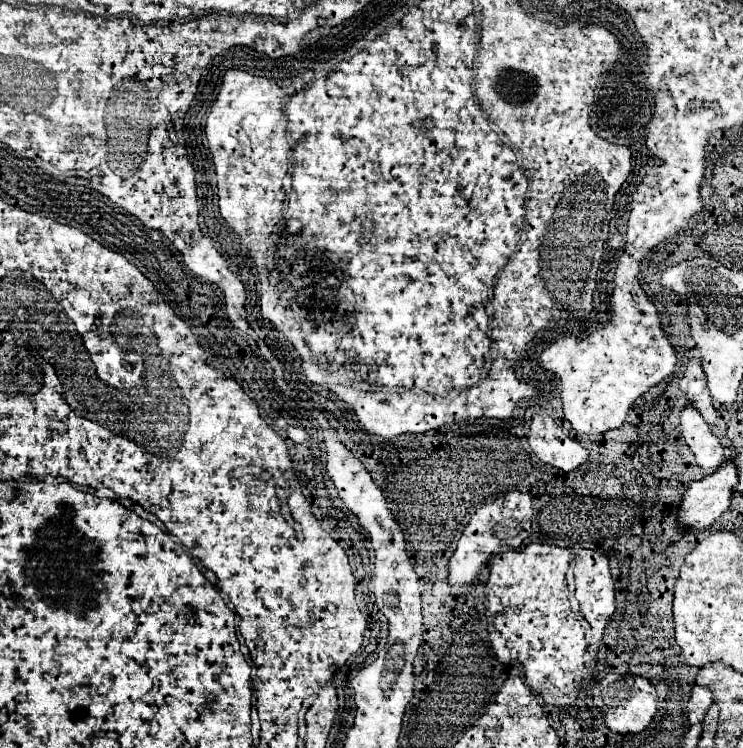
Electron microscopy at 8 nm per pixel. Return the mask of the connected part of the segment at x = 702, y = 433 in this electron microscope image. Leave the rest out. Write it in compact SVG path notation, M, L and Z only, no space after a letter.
M687 405L683 409L681 429L683 429L683 439L687 441L697 459L697 465L703 467L707 473L713 473L725 459L723 447L695 407Z

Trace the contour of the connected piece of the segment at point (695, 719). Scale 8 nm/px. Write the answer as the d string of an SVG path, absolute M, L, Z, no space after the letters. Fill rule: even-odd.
M693 685L691 699L689 699L689 705L687 705L687 719L689 719L689 723L691 725L701 723L705 719L705 713L707 713L707 709L711 705L713 705L713 693L707 687Z

